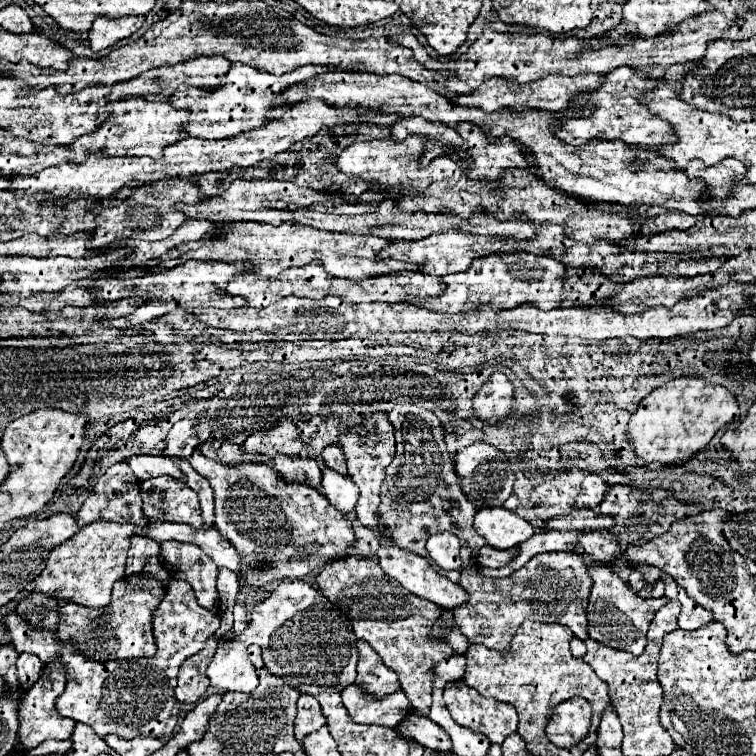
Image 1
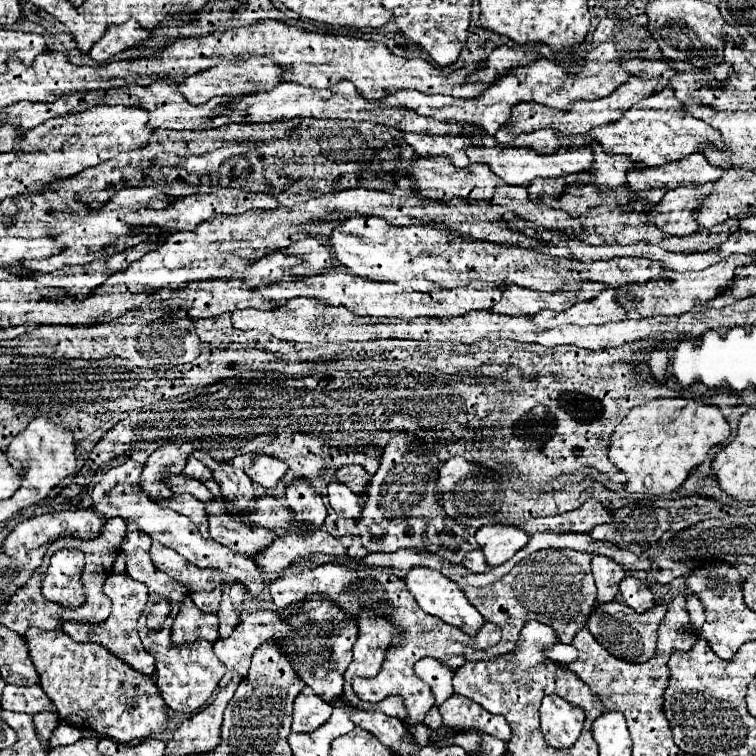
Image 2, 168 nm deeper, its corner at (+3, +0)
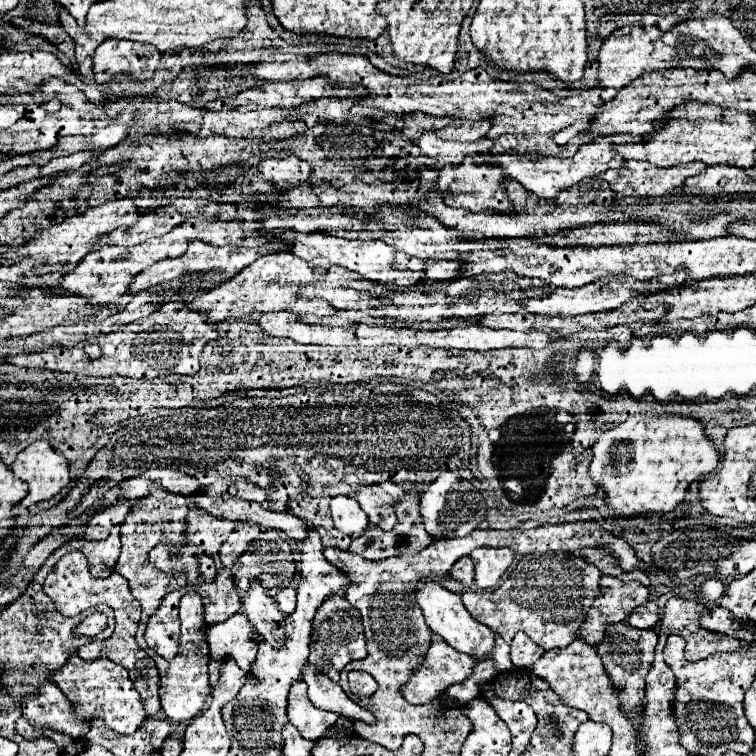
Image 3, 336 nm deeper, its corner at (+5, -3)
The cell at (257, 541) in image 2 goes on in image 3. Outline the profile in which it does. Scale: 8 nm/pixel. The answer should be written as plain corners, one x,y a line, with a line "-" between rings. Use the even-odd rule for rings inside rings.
265,531
263,541
249,545
247,553
233,565
233,575
237,579
259,581
265,589
287,585
293,581
295,573
293,549
279,531

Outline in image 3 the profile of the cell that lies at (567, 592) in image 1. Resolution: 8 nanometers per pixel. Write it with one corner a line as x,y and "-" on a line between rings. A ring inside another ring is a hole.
525,555
499,589
467,591
461,597
471,617
499,633
505,643
511,643
517,631
525,631
539,647
549,651
567,647
575,639
577,627
599,595
599,579
599,569
577,555

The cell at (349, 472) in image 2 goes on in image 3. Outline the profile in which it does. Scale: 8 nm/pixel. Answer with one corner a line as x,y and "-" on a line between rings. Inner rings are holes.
391,483
383,485
369,485
357,491
357,501
361,509
369,515
371,525
381,527
383,531
389,531
395,527
397,517
395,517
395,503
399,501
401,489

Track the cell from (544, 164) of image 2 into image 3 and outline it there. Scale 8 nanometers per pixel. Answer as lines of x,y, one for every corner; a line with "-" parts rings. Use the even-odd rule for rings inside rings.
613,135
613,137
599,137
595,143
581,145
581,149
571,157
571,159
561,159
561,157
539,157
535,161
529,161
525,155
495,155
493,161
499,165
511,179
519,181
527,191
543,197
543,199
553,199
563,187
571,187
587,177
597,177
599,173
611,169
611,167
623,167
625,159
613,151
613,141
615,143
643,143
647,137
643,135

